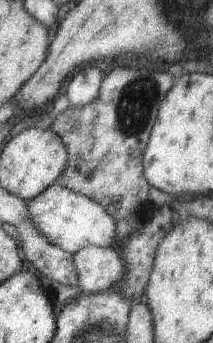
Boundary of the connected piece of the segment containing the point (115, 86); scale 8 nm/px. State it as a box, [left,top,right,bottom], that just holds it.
[49,66,175,220]

